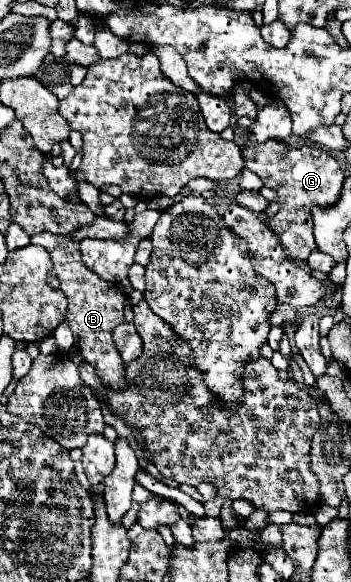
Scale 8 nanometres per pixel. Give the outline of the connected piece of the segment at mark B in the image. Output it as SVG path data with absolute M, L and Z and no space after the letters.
M33 234L31 244L43 246L53 262L53 270L61 282L61 290L65 292L69 300L67 308L67 322L73 330L75 336L75 346L77 350L83 352L83 358L95 368L97 376L111 386L113 390L125 390L127 380L125 380L125 362L121 360L115 342L113 342L113 330L117 324L123 322L123 300L125 294L119 290L117 284L109 284L97 274L85 270L85 264L81 262L79 254L79 242L71 240L69 236L61 234Z

